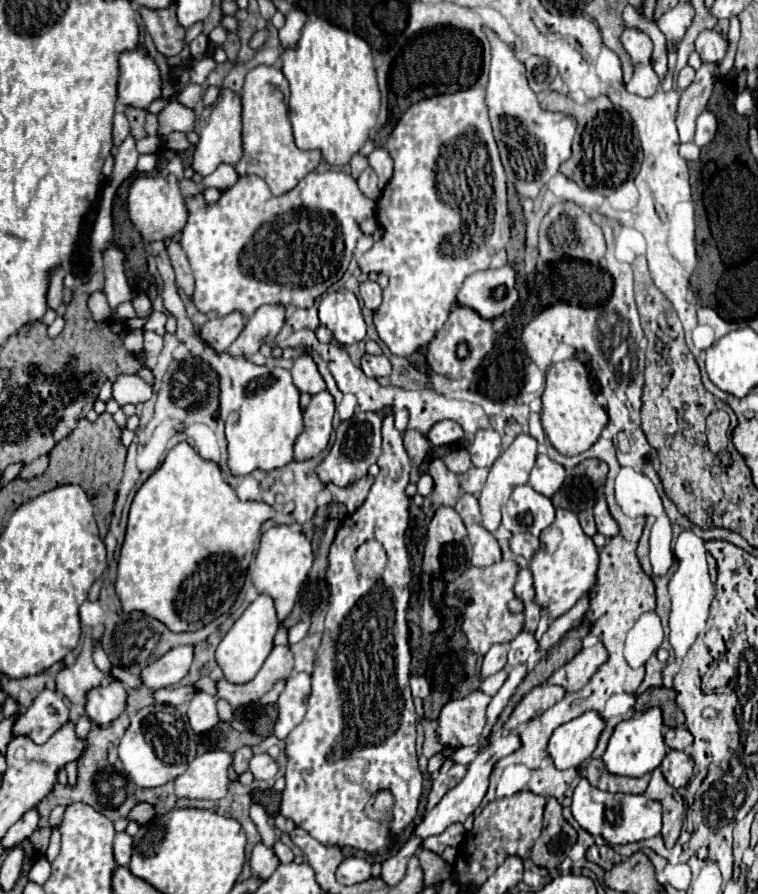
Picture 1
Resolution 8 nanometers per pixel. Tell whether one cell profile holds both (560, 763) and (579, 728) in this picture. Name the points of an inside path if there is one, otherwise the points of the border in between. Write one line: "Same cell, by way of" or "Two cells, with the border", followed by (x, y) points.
Same cell, by way of (560, 755)

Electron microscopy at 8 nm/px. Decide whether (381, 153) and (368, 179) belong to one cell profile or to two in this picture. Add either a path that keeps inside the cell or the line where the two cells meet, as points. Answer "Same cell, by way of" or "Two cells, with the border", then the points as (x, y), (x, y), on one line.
Two cells, with the border (370, 165), (375, 169), (375, 172), (377, 173), (378, 185), (381, 192)

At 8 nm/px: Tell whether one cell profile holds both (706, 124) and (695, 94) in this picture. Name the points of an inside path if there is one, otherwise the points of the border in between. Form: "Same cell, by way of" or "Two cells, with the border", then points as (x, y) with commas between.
Two cells, with the border (694, 142), (697, 118), (704, 111), (707, 110)

